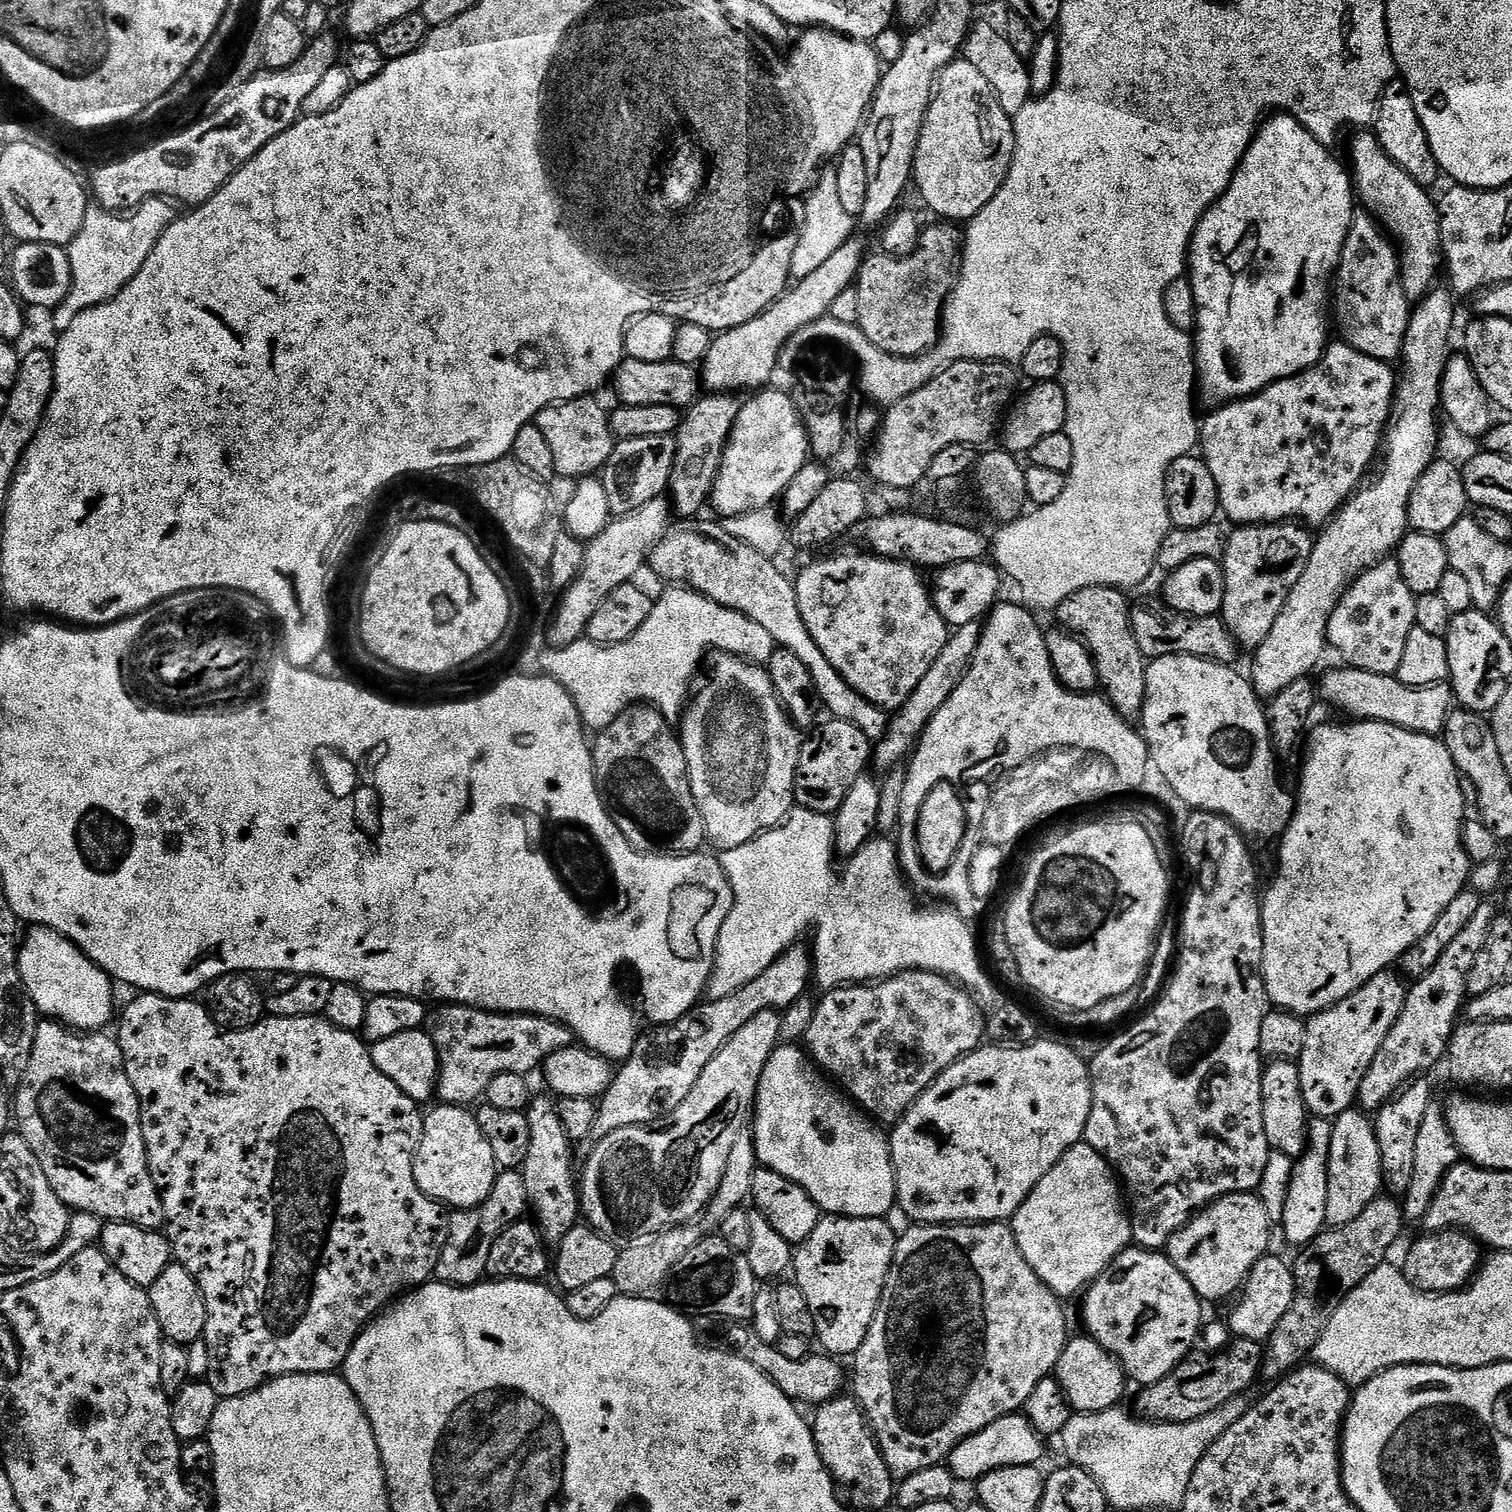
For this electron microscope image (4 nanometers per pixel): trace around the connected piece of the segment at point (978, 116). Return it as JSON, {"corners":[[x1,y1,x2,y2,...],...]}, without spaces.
{"corners":[[963,58,951,60,936,78,932,101,924,116,922,134,918,138,918,150,912,167,914,188,920,191,924,204,933,212,933,217,944,222,967,222,973,220,998,194,1002,182,1006,182,1006,174,1014,158,1014,130,1012,117,998,106,998,98,994,98,994,90,982,78,981,72,970,66]]}

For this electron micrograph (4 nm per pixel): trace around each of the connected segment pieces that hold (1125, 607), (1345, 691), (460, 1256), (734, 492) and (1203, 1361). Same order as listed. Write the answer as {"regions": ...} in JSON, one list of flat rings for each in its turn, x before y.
{"regions":[[[1090,586,1086,590,1078,590,1078,594,1070,594,1066,602,1055,608,1054,616,1060,619,1057,620,1059,627,1077,636,1088,647,1098,670,1099,691,1122,719,1132,722,1144,710,1146,657,1140,653,1132,633,1130,600,1124,596,1127,595,1118,588]],[[1347,666,1332,668,1321,680,1318,680,1318,696,1321,701,1333,704,1344,712,1349,712,1349,717,1357,720,1377,720,1386,722,1390,726,1398,726,1402,730,1410,730,1414,734,1426,734,1439,737,1443,733,1449,714,1454,711,1454,697,1451,683,1445,682,1434,686,1411,688,1402,686,1402,682,1395,676,1386,674,1370,674,1370,670,1358,670]],[[501,1171,490,1194,477,1208,456,1210,447,1217,448,1233,438,1258,435,1279,441,1284,457,1284,460,1288,470,1288,473,1284,481,1283,486,1276,486,1261,490,1259,490,1250,498,1234,502,1234,502,1230,515,1220,521,1219,529,1208,523,1171]],[[760,390,741,403,740,413,712,487,711,507,716,507,720,518,746,515,775,505,794,482,798,470,809,463,808,432,800,421,791,395,784,392]],[[1233,1339,1224,1351,1215,1354,1193,1355,1162,1378,1162,1382,1147,1385,1136,1400,1141,1417,1161,1424,1185,1424,1210,1410,1218,1410,1230,1398,1244,1396,1247,1388,1261,1375,1265,1345,1259,1340]]]}

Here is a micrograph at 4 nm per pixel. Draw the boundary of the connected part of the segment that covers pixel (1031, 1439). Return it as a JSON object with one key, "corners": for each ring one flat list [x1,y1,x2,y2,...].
{"corners":[[1020,1412,1012,1413,998,1418,978,1434,961,1440,948,1456,946,1466,957,1481,972,1484,996,1469,1018,1465,1034,1466,1041,1463,1040,1460,1044,1454,1043,1443,1045,1444,1043,1437,1034,1430,1027,1416]]}

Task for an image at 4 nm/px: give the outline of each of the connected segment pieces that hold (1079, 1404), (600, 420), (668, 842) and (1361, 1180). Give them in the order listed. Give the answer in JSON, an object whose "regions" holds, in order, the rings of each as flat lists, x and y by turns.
{"regions":[[[1087,1334,1073,1335,1058,1358,1054,1379,1066,1394,1068,1405,1076,1414,1104,1414,1124,1396,1126,1377,1124,1368,1115,1356,1111,1356,1098,1342]],[[581,398,578,400,568,400,564,404,552,404,548,408,543,408,536,415,534,423,538,430,542,430,542,435,546,437,546,443,550,445,554,457,557,477,579,481,581,478,592,478,603,469,604,463,610,458,610,454,617,446,617,439,612,434,612,422,609,409,603,408,596,401,596,398]],[[633,706,595,739,591,749,596,787,630,846,649,854,701,851,706,844,702,814,690,790,684,747,668,719,651,706]],[[1349,1110,1335,1117,1330,1138,1326,1225,1337,1228,1354,1222,1381,1195,1383,1188,1382,1154,1378,1150,1375,1123,1360,1110]]]}

